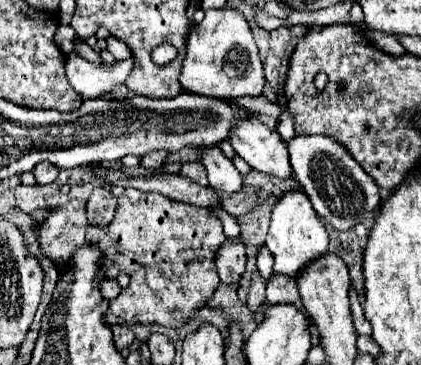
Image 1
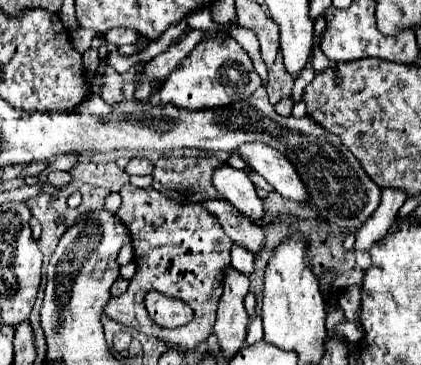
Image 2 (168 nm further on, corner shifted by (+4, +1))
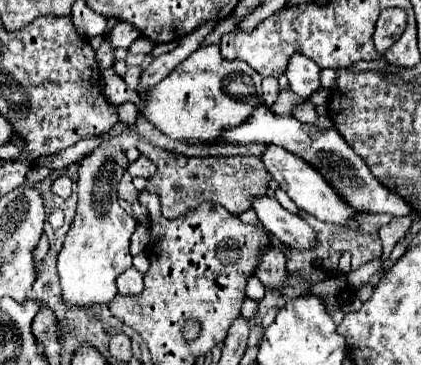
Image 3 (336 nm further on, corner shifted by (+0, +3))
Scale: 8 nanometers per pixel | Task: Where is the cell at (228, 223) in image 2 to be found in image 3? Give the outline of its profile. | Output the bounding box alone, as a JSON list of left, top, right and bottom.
[255,247,289,291]

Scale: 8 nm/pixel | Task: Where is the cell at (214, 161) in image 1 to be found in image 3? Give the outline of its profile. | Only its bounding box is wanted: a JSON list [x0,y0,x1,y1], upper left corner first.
[253,197,317,251]

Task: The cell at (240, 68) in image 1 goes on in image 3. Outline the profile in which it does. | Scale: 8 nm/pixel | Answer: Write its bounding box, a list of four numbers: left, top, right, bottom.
[133,45,261,143]

